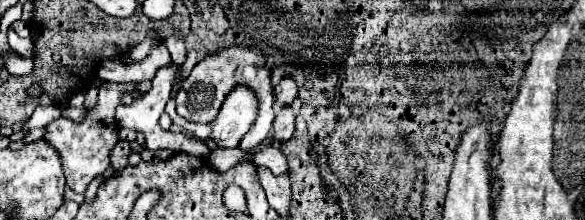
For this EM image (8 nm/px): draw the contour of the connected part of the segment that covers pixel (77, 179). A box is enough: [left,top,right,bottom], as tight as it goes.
[45,81,143,193]

